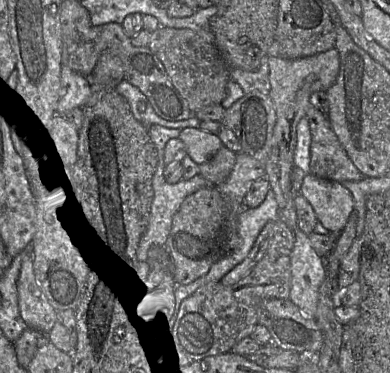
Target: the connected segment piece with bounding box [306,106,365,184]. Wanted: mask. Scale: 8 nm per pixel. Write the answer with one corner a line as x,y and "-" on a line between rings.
309,106
306,118
311,137
309,174
340,184
365,178
347,157
327,117

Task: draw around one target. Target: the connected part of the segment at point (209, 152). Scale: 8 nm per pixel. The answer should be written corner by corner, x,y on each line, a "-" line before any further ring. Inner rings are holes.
184,128
179,133
186,154
199,166
210,160
223,147
217,136
198,128

